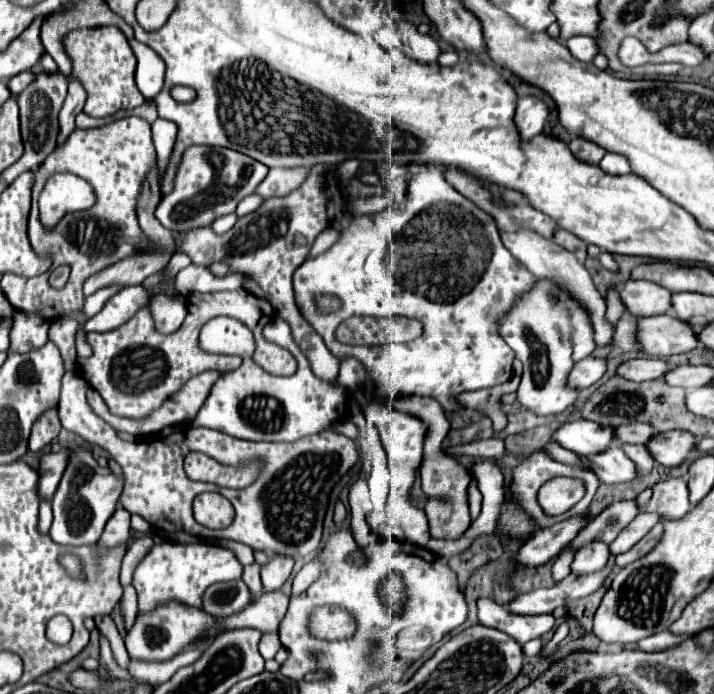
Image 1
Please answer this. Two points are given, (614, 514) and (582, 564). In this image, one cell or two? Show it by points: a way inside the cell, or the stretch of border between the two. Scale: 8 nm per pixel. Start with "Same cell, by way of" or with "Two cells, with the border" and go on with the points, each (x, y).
Two cells, with the border (575, 554), (577, 551), (579, 551), (579, 549), (581, 549), (581, 547), (584, 547), (585, 545), (590, 545), (594, 542), (603, 542), (609, 545)

